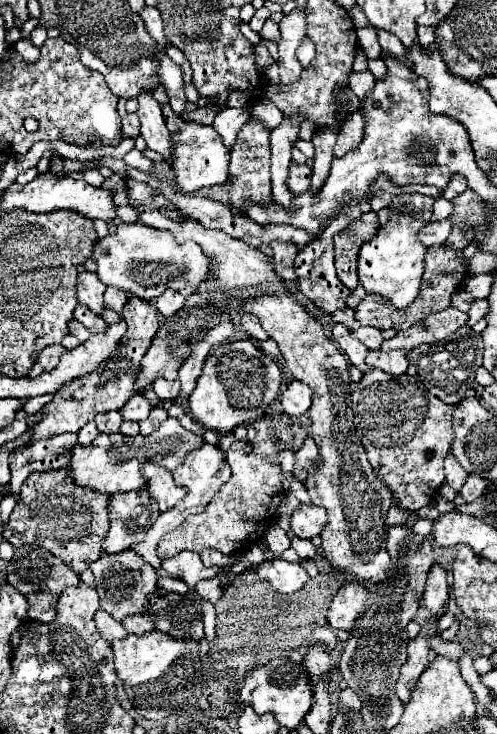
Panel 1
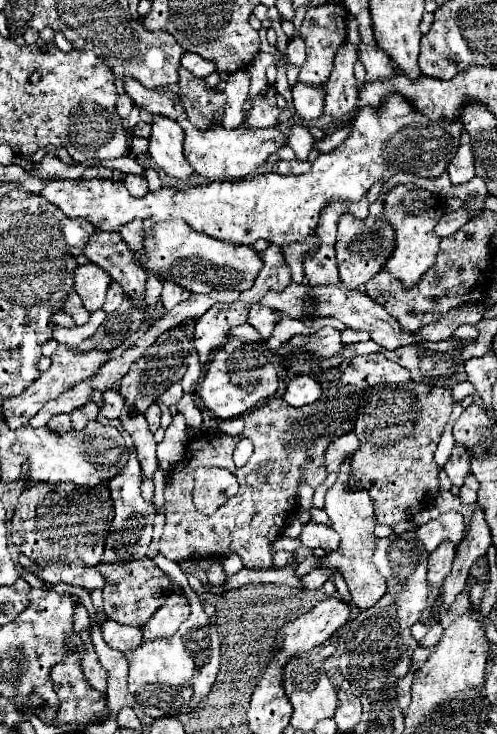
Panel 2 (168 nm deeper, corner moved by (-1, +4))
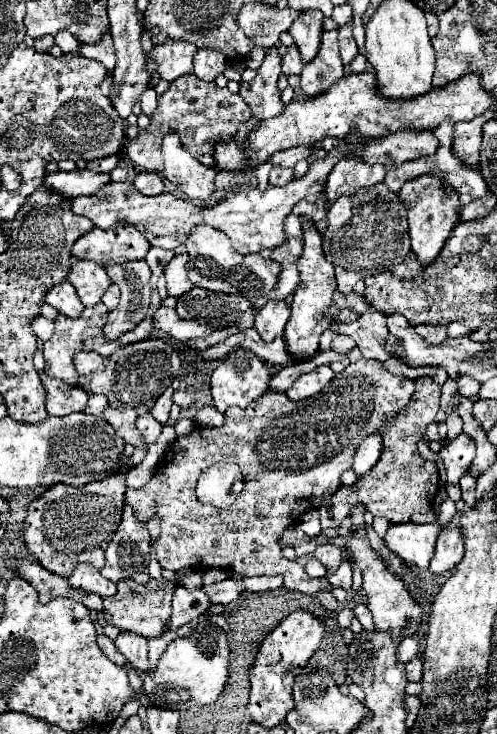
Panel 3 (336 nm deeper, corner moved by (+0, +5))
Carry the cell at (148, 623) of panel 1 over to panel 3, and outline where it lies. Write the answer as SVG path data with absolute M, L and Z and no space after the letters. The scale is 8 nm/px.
M177 586L173 594L173 616L169 620L167 630L175 630L189 624L193 618L207 612L209 606L211 600L203 590L187 590L185 586Z

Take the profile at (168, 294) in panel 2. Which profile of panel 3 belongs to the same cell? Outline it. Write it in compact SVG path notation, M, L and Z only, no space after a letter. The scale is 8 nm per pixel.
M177 254L169 266L165 268L165 278L167 278L167 292L169 296L179 298L181 294L189 292L193 288L193 282L187 278L187 268L185 264L189 262L189 254Z

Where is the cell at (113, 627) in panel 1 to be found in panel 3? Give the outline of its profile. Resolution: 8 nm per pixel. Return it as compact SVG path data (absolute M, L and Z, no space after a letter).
M121 632L115 640L115 646L133 668L149 670L147 640L141 640L141 636L133 636L133 632Z

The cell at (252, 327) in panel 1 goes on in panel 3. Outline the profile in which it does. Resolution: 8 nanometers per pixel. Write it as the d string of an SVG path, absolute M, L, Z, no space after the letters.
M273 300L267 302L255 316L255 330L263 340L271 342L277 336L283 336L285 324L291 316L291 306L287 300Z

